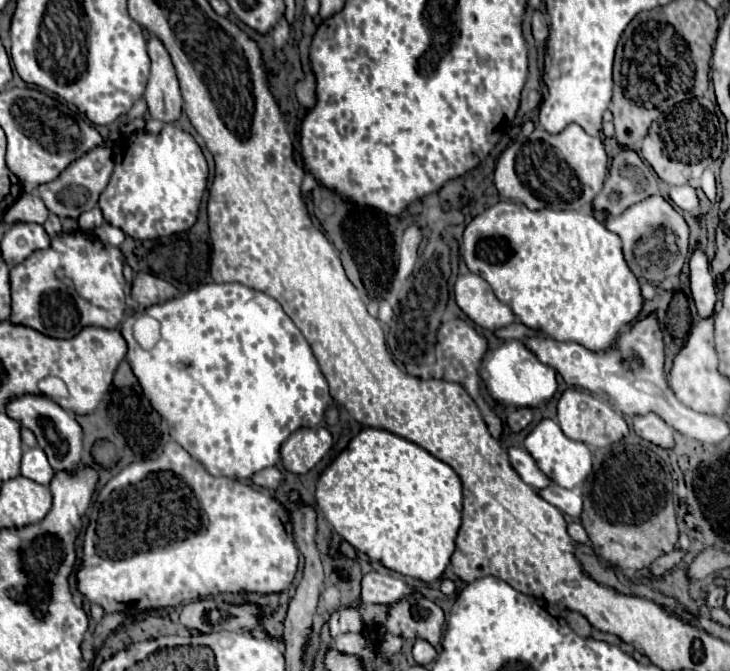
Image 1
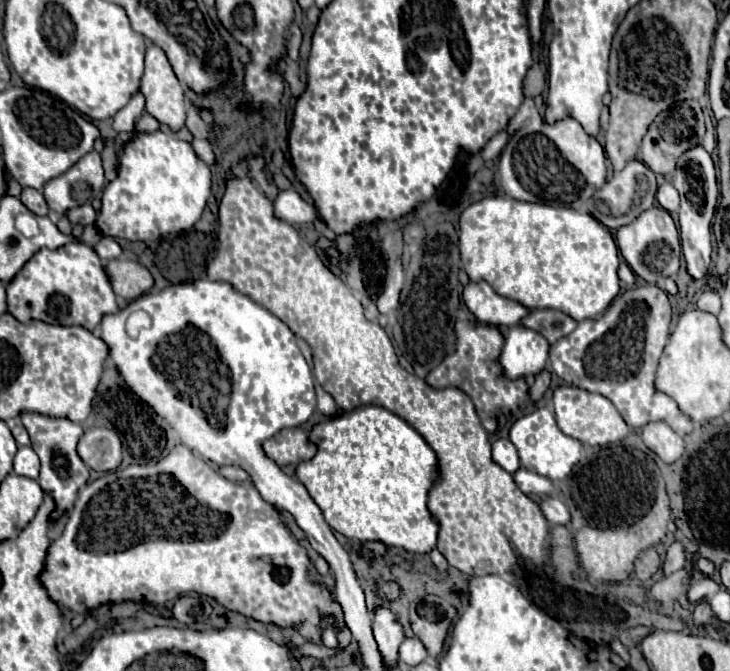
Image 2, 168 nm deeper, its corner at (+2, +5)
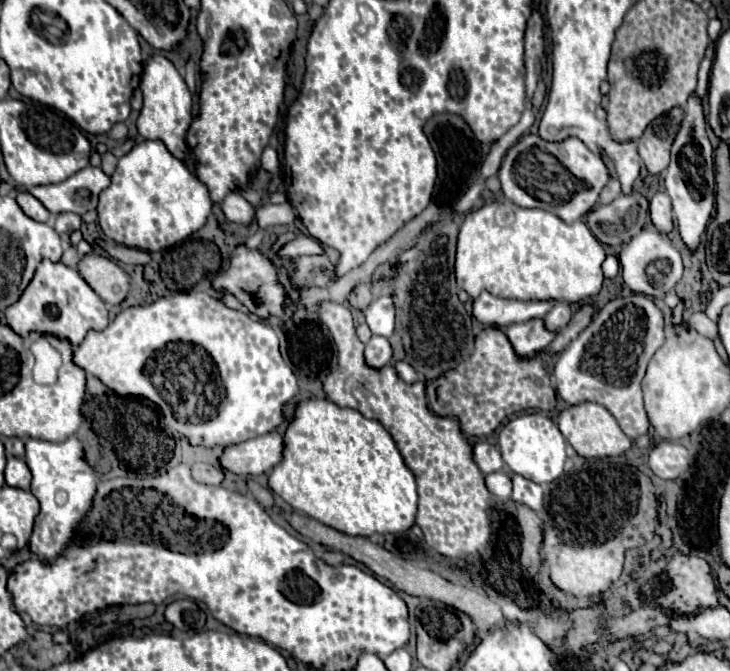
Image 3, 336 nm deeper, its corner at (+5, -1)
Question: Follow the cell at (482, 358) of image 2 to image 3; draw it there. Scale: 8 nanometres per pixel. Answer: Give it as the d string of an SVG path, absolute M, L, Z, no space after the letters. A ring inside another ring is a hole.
M484 328L474 340L474 352L460 366L428 382L428 404L436 414L460 420L466 436L486 436L502 420L522 410L554 410L556 392L544 368L548 360L548 352L522 360L514 354L512 344L500 328Z

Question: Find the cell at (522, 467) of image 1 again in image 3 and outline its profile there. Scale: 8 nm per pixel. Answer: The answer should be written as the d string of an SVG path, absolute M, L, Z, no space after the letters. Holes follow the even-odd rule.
M488 442L474 444L474 460L484 474L492 474L492 472L498 472L504 468L504 458L502 458L500 450Z

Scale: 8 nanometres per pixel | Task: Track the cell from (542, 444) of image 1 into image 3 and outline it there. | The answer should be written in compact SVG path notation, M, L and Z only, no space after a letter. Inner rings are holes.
M524 414L524 416L510 420L498 436L498 446L500 446L502 458L508 464L508 468L514 474L520 474L536 484L554 482L564 472L564 464L568 458L566 438L558 430L556 422L544 414Z

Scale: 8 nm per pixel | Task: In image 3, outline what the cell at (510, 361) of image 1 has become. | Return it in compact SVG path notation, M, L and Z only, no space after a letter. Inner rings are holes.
M528 320L508 326L508 340L520 358L534 358L548 348L554 334L544 328L542 320Z

